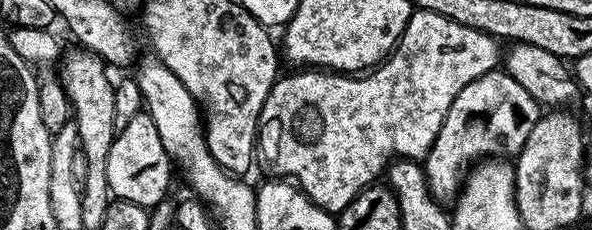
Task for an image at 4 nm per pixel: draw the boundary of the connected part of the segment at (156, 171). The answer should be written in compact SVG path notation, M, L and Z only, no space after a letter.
M148 112L137 114L127 128L117 132L117 139L111 144L111 156L107 156L107 184L112 197L146 208L155 207L166 201L165 192L169 188L169 170L171 171L171 159L163 148L163 140L159 140L159 128L155 128L155 120L151 120Z

